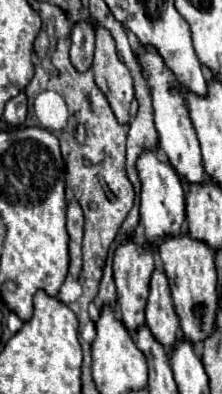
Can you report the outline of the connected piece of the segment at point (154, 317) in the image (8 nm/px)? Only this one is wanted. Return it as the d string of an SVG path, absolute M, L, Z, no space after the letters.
M160 268L154 270L150 282L150 298L146 304L146 326L168 352L172 352L172 346L176 346L176 342L180 342L182 338L168 280Z

